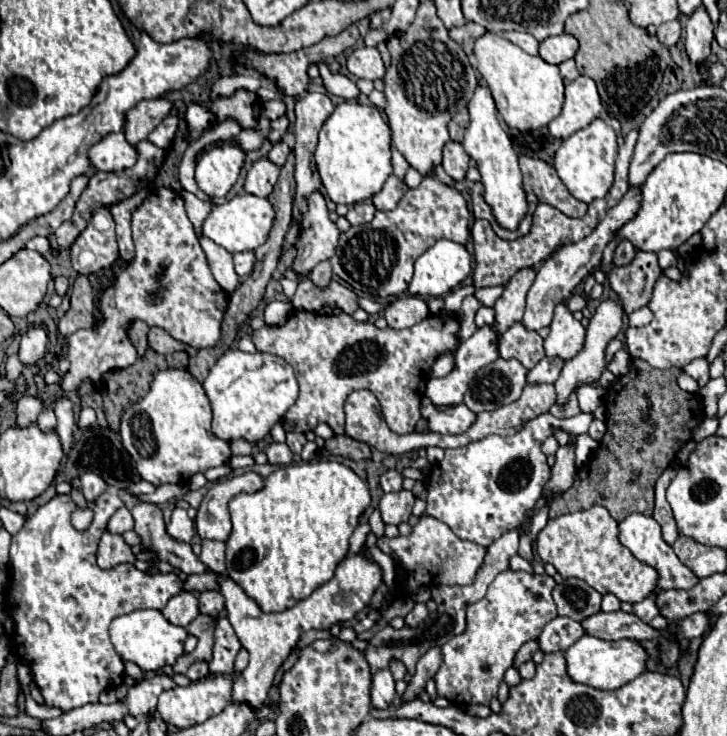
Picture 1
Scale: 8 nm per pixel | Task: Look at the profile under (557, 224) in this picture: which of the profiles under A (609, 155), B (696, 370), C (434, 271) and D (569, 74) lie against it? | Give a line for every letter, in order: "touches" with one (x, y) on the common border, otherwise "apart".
A: touches (613, 179)
B: apart
C: touches (473, 263)
D: apart

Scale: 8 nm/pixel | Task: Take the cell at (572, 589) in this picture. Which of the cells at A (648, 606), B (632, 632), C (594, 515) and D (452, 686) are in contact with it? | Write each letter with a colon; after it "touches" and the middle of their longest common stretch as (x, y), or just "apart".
A: apart
B: touches (590, 616)
C: touches (585, 582)
D: touches (553, 600)

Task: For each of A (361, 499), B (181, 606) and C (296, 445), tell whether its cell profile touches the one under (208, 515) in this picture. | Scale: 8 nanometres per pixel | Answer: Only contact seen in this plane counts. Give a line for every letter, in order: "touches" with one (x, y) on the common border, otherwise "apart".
A: touches (232, 498)
B: apart
C: apart

